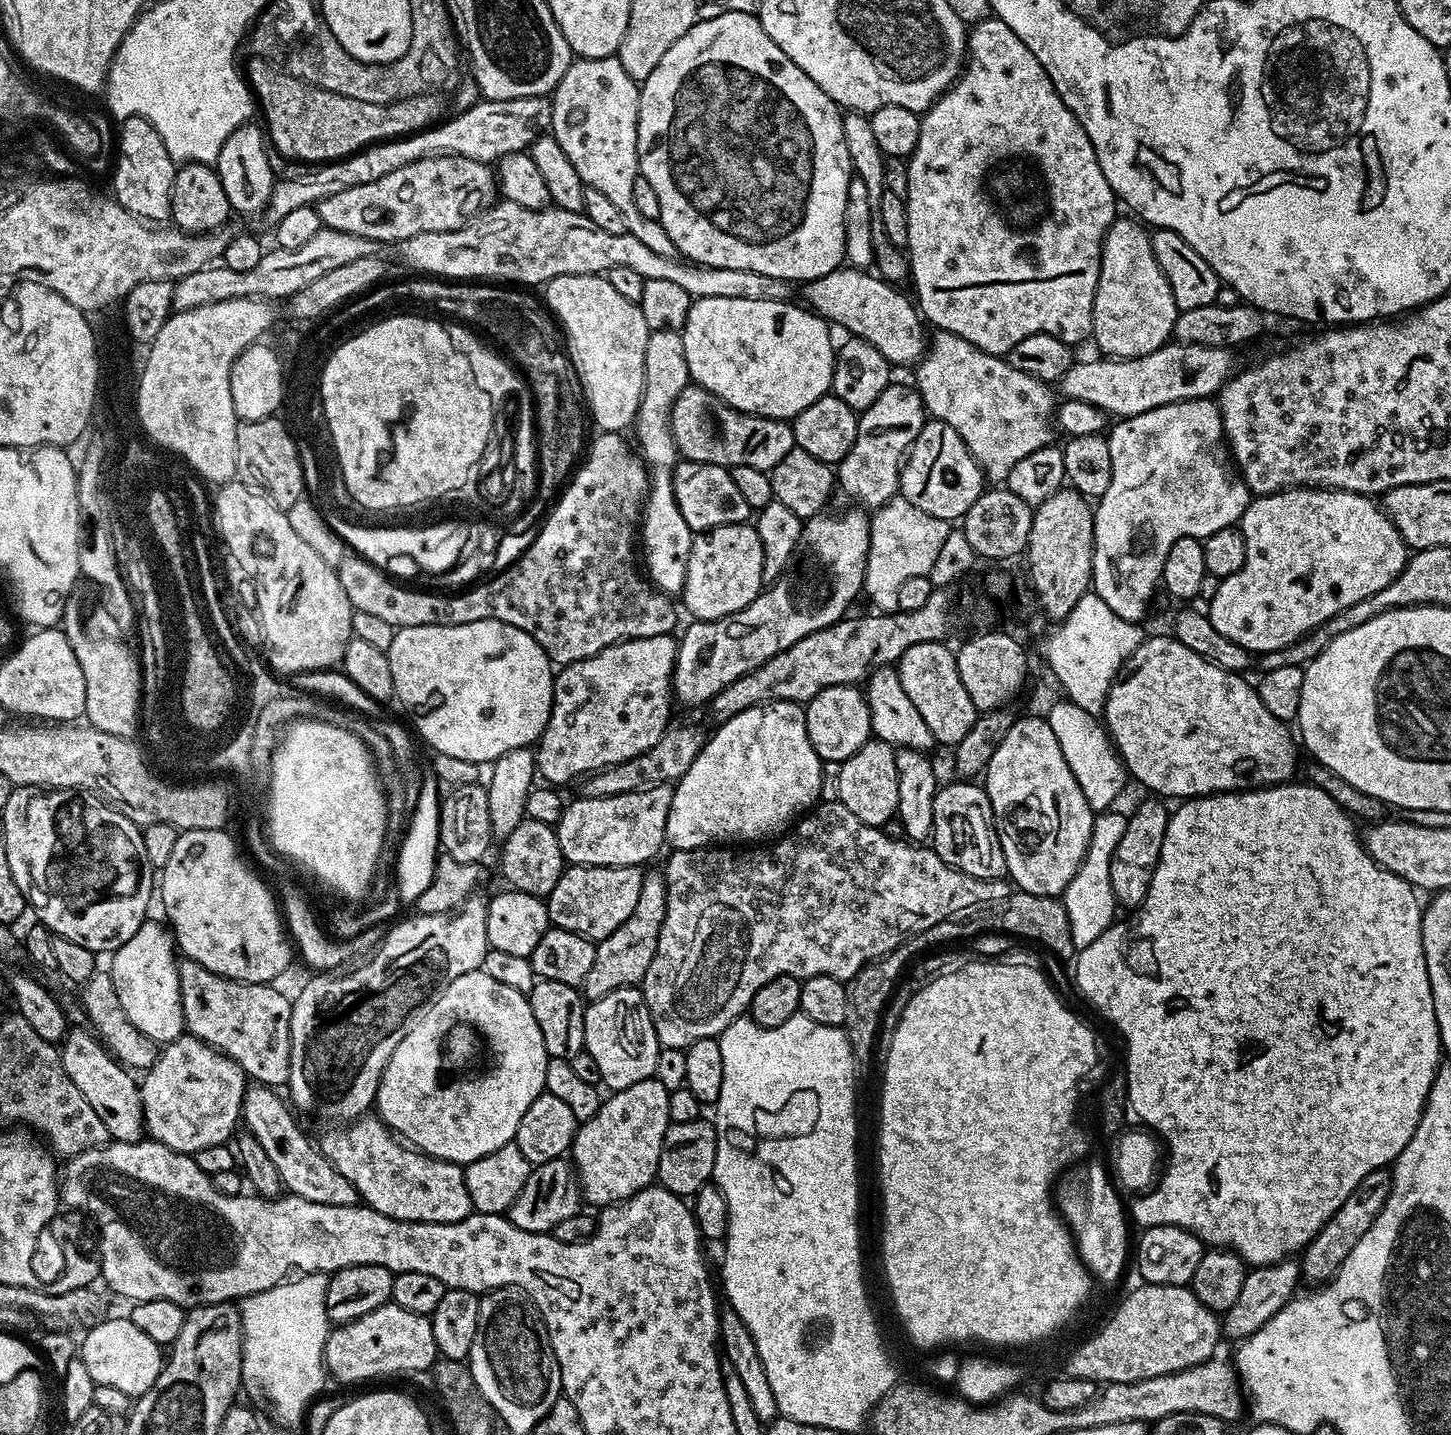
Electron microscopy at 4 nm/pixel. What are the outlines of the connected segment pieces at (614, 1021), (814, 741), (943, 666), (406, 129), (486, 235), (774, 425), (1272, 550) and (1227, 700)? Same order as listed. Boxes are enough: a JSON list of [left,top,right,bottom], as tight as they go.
[[590,987,661,1092],[804,684,872,761],[898,642,977,746],[246,63,444,162],[174,200,793,312],[670,383,797,473],[1206,488,1410,654],[1102,634,1297,798]]

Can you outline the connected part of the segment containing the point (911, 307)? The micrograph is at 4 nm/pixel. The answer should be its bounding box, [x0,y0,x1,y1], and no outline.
[803,266,926,365]

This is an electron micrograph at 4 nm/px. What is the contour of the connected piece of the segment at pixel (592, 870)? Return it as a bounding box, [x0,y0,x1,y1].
[546,864,645,940]

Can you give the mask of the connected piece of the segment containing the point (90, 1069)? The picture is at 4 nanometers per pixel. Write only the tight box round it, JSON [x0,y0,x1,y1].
[59,1026,145,1142]

